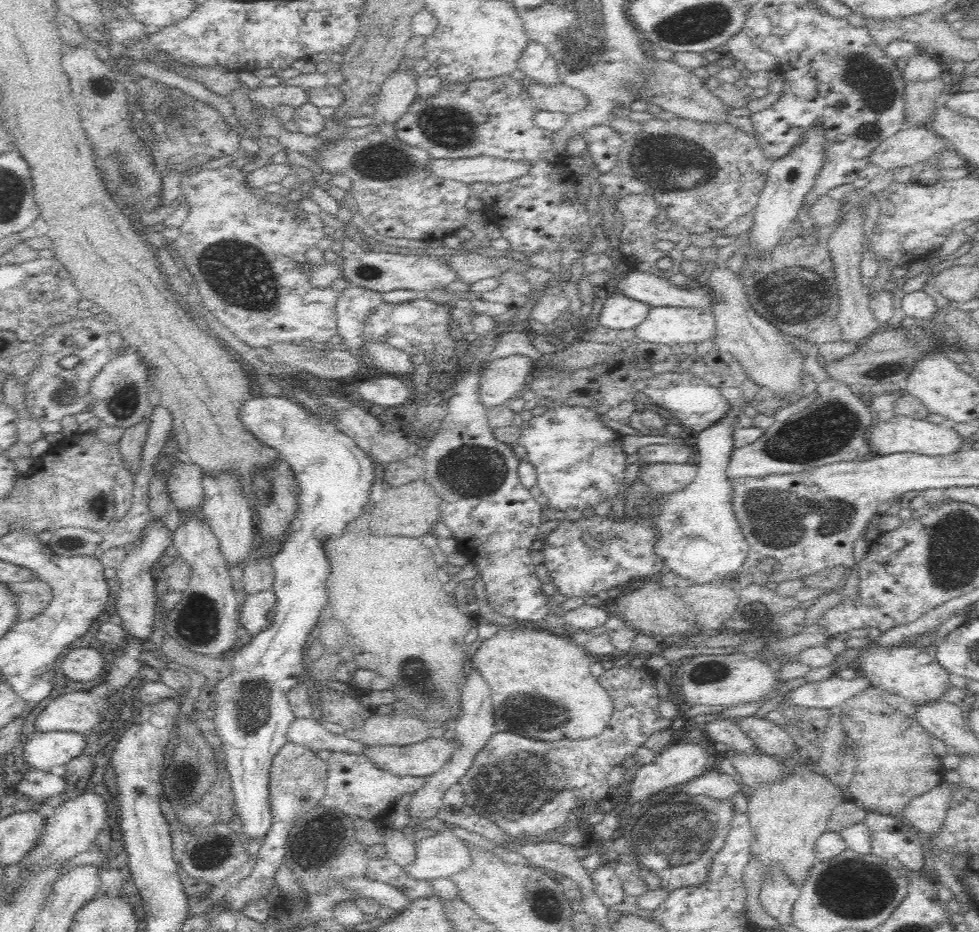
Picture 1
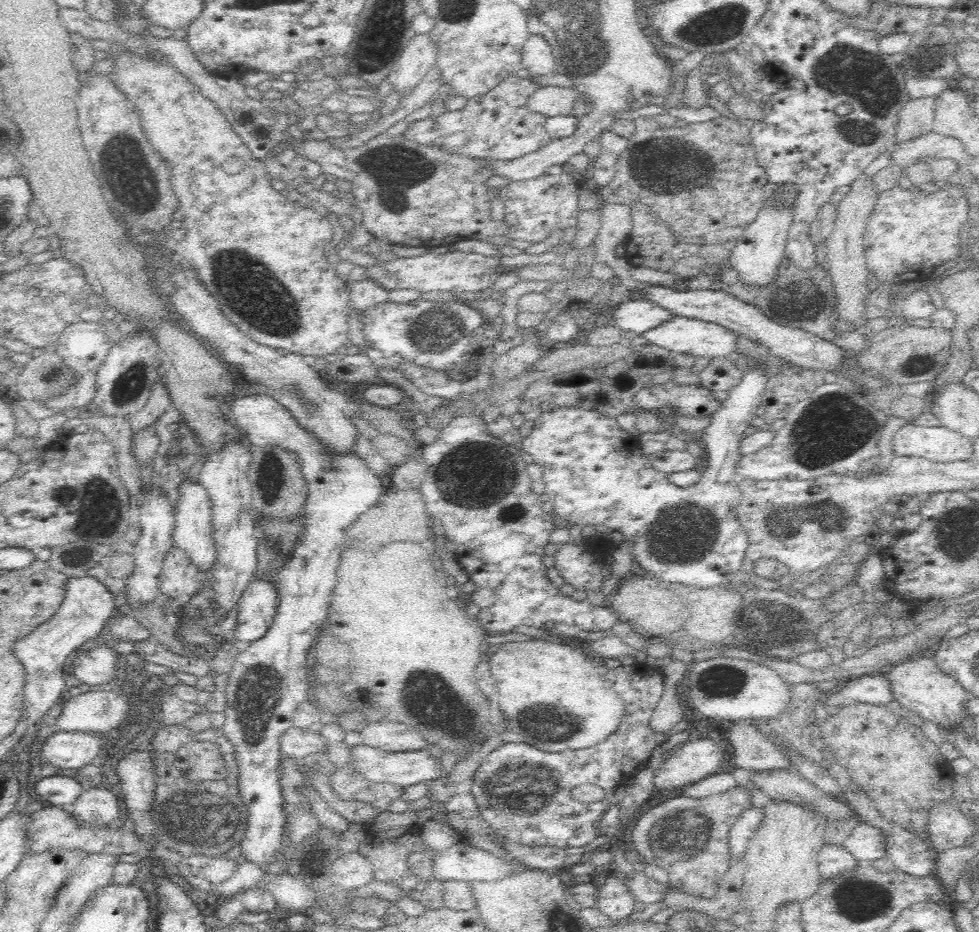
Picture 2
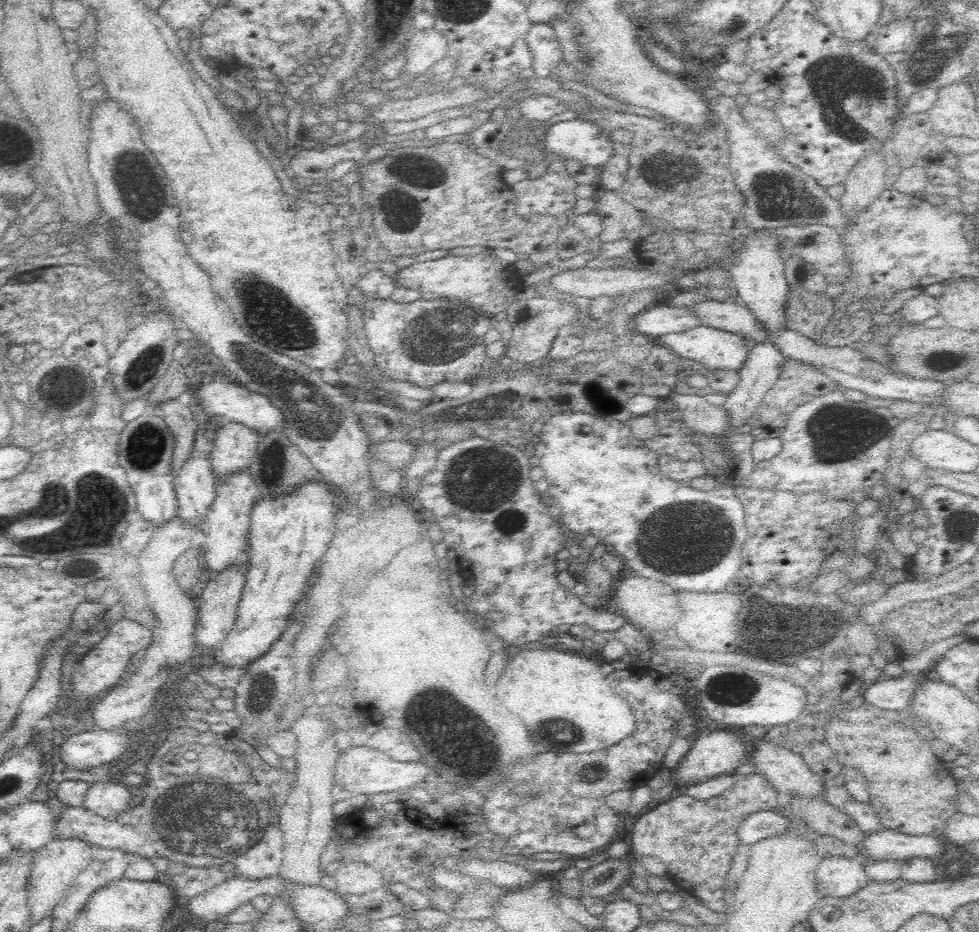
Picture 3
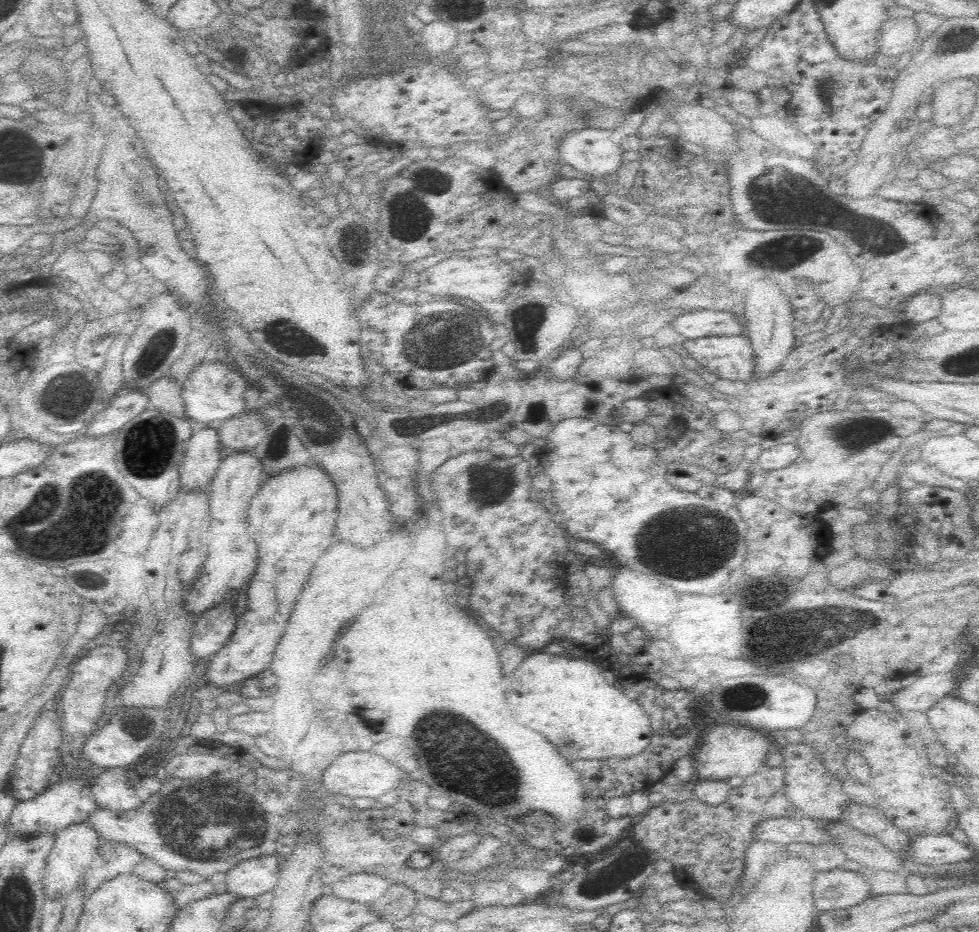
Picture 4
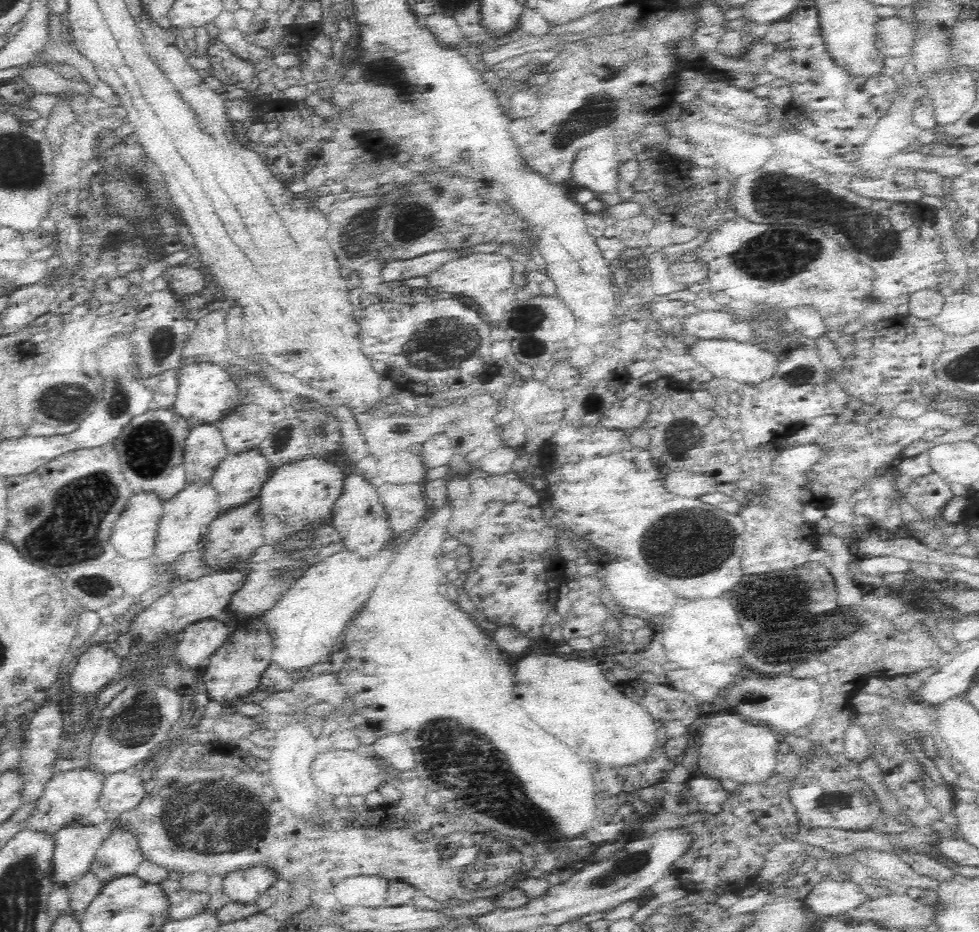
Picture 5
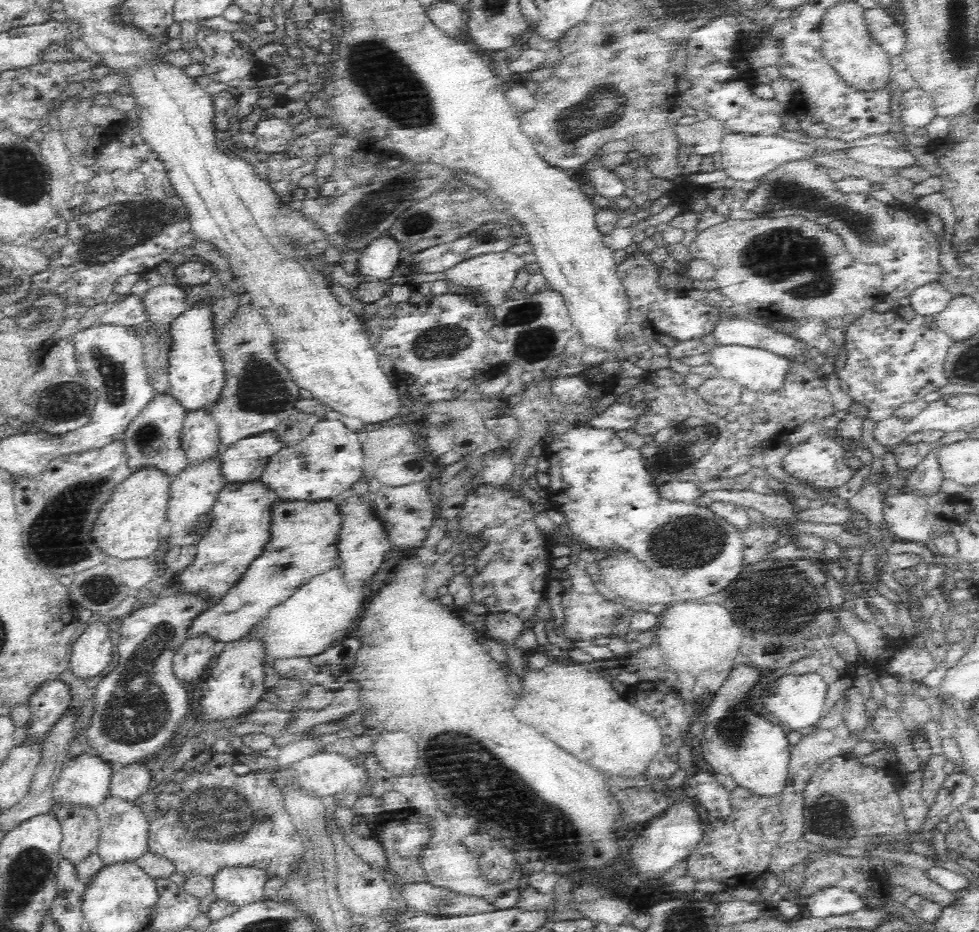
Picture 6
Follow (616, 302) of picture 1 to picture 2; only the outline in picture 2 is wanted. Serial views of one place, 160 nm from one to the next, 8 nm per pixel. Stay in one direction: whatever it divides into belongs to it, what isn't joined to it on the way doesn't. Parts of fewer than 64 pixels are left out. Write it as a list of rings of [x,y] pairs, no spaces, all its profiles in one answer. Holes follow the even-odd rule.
[[[646,298],[630,299],[622,303],[612,314],[613,324],[628,336],[645,332],[668,322],[676,314],[650,302]]]

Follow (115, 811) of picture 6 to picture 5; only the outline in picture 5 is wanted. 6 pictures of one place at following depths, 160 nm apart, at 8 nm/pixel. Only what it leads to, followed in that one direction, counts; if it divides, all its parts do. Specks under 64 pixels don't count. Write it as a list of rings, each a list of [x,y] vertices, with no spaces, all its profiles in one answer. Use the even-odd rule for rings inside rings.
[[[118,826],[97,850],[89,872],[101,885],[108,884],[117,877],[134,874],[144,860],[136,839]]]

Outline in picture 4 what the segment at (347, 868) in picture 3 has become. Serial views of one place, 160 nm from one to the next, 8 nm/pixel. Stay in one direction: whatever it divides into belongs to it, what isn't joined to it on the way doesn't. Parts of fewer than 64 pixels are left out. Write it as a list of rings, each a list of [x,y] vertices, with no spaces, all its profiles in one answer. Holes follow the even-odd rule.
[[[354,874],[342,879],[330,891],[341,901],[371,905],[384,898],[390,885],[390,881],[384,877]]]

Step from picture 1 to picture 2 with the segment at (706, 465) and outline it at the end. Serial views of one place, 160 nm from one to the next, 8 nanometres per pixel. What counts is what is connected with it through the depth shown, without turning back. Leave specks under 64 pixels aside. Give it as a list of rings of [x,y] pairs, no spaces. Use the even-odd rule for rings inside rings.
[[[761,359],[760,361],[757,361],[756,365],[750,365],[750,369],[743,374],[740,383],[729,391],[726,400],[721,402],[718,411],[712,415],[712,424],[704,430],[703,434],[697,436],[697,440],[705,450],[703,453],[708,456],[708,466],[706,466],[706,472],[702,473],[700,480],[688,488],[674,486],[670,482],[669,475],[658,472],[656,468],[653,467],[649,455],[645,454],[639,445],[638,438],[624,431],[620,425],[618,425],[618,422],[614,417],[600,414],[600,412],[578,407],[558,408],[544,412],[535,421],[535,426],[532,429],[530,436],[523,439],[518,446],[523,452],[528,452],[530,456],[533,456],[534,463],[544,467],[546,490],[543,492],[543,499],[552,503],[552,506],[554,507],[554,516],[558,516],[558,518],[566,520],[566,522],[570,522],[570,524],[574,524],[574,526],[605,526],[614,532],[619,531],[623,538],[622,542],[624,542],[624,540],[630,540],[630,542],[632,542],[631,553],[635,562],[637,562],[635,568],[638,573],[650,572],[650,574],[654,574],[656,578],[666,580],[666,582],[670,582],[670,584],[696,586],[696,588],[707,588],[707,590],[720,586],[720,588],[724,588],[726,592],[738,592],[743,599],[743,594],[754,588],[755,584],[750,580],[750,576],[748,576],[746,572],[742,572],[742,562],[744,562],[744,554],[748,546],[748,539],[747,533],[745,530],[742,530],[738,514],[736,514],[736,510],[740,507],[741,492],[737,483],[738,476],[735,474],[735,470],[737,462],[741,459],[739,450],[741,441],[744,439],[744,431],[752,426],[753,423],[757,423],[757,410],[760,407],[762,396],[764,396],[764,392],[766,392],[766,388],[768,388],[769,380],[770,375],[768,375],[768,369],[766,369],[766,365],[762,363]]]

